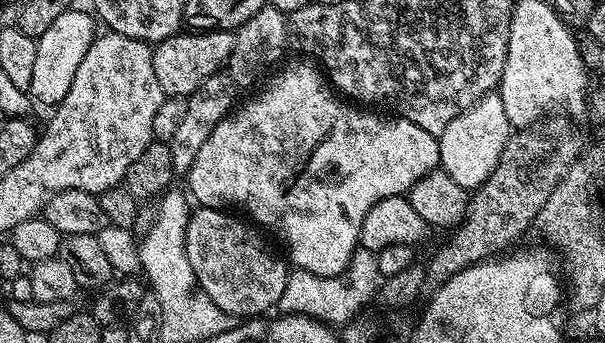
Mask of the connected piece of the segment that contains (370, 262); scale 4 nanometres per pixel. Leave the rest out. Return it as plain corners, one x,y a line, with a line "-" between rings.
358,247
351,263
334,277
311,275
311,271
294,268
287,279
287,287
283,287
279,309
285,315
310,317
330,327
343,327
368,306
365,304
369,300
372,302
376,298
382,277
377,266
377,254

